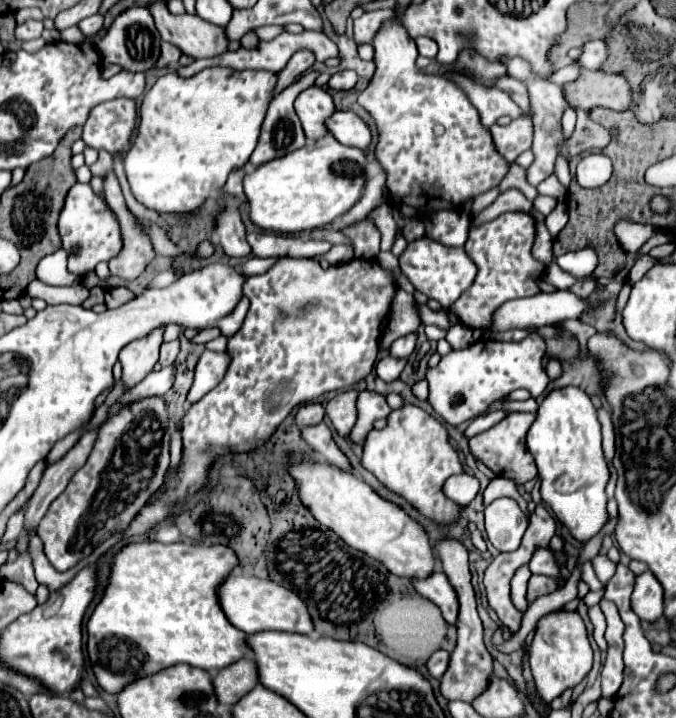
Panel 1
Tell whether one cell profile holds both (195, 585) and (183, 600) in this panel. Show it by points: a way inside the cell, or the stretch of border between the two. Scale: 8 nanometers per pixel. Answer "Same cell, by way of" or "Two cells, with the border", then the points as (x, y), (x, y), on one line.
Same cell, by way of (195, 594)

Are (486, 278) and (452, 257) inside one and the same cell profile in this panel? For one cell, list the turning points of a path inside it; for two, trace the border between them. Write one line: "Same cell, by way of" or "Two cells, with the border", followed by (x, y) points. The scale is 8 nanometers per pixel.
Two cells, with the border (447, 309), (468, 290), (474, 283), (474, 278), (476, 278), (476, 265), (466, 254), (463, 247)

